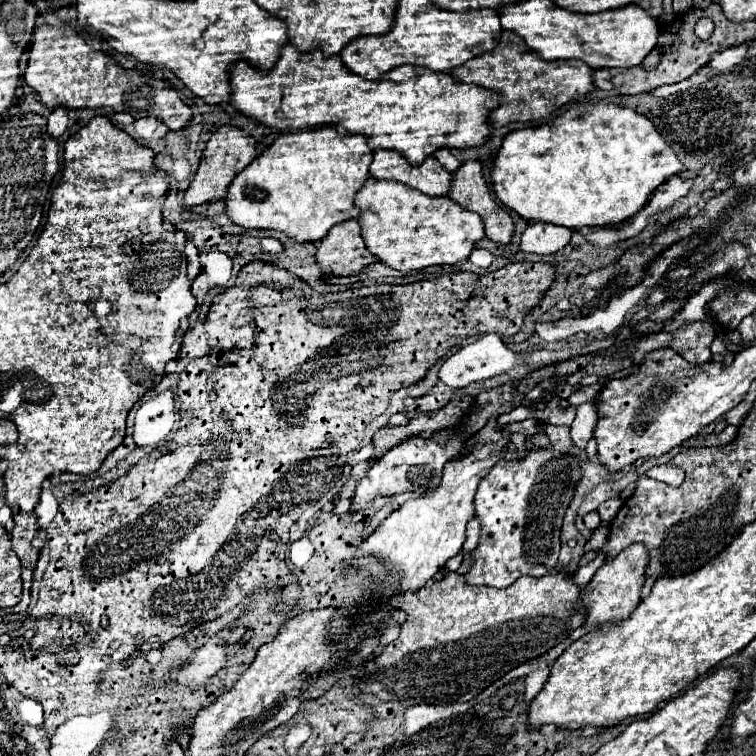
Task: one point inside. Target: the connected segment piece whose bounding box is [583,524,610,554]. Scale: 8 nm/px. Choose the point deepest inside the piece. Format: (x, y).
(598, 537)

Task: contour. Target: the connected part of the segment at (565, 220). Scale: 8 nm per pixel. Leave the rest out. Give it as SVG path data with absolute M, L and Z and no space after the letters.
M606 100L574 102L548 124L514 130L504 136L494 158L492 186L496 198L526 220L560 224L566 228L584 228L616 224L634 216L648 202L654 188L668 176L682 172L682 168L684 166L674 150L656 132L654 124L646 116Z

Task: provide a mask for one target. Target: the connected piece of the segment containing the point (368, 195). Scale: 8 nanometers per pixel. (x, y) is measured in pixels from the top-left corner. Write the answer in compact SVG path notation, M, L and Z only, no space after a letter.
M368 178L354 196L360 210L358 222L366 248L386 266L404 274L434 264L456 264L466 260L474 244L484 236L482 218L458 206L448 196L426 196L396 180Z

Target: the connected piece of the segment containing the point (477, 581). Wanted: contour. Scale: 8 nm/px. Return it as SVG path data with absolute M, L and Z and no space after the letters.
M530 450L522 458L518 452L512 454L510 460L498 460L496 466L484 476L478 484L474 506L476 506L476 520L480 522L480 542L470 552L470 568L464 574L466 582L472 586L494 586L494 588L508 588L520 576L546 576L556 568L558 552L560 552L560 528L562 518L572 502L574 490L582 478L582 468L576 456L566 456L556 450Z

